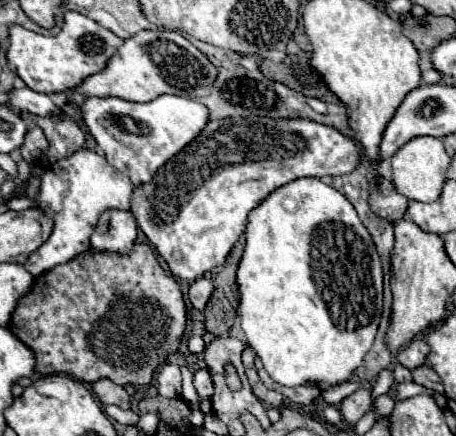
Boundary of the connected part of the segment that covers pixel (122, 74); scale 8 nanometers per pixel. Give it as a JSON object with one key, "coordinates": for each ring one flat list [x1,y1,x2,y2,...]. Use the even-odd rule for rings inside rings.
{"coordinates":[[139,31,137,35,125,39,123,47,117,49,117,53,111,57,107,67,101,73,95,73,87,77,77,91,81,91,85,97,119,97,125,101,153,101,155,97,163,93,187,97,187,99,201,99,209,95,213,87,213,79,217,79,217,67,199,51,195,45,191,45,181,33,175,31]]}

